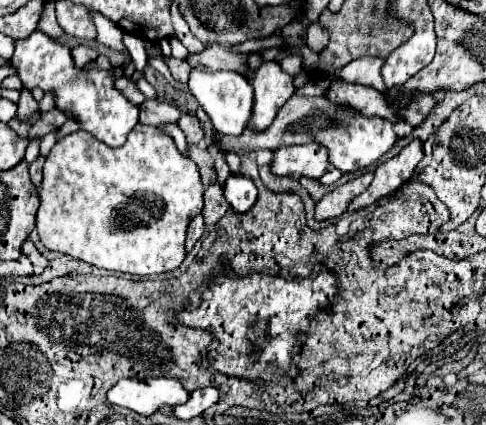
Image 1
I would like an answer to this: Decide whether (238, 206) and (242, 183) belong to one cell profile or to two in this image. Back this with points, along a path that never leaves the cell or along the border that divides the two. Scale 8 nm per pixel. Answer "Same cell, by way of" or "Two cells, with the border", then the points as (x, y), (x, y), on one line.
Same cell, by way of (233, 198)

